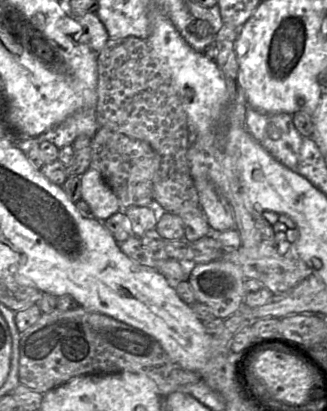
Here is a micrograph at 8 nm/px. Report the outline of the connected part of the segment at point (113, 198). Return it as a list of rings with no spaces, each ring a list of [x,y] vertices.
[[[90,166],[80,180],[82,199],[89,205],[95,219],[102,222],[120,211],[117,196],[98,169]]]

